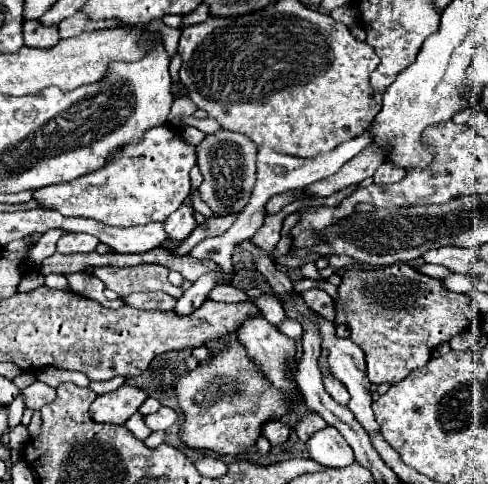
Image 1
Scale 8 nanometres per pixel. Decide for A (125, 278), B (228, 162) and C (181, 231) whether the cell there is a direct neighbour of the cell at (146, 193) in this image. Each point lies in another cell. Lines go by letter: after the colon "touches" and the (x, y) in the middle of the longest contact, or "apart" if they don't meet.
A: apart
B: touches (196, 155)
C: touches (173, 212)

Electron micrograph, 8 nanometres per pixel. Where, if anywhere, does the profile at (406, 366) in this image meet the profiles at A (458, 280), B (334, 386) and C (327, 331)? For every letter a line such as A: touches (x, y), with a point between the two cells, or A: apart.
A: touches (450, 289)
B: apart
C: touches (364, 357)

